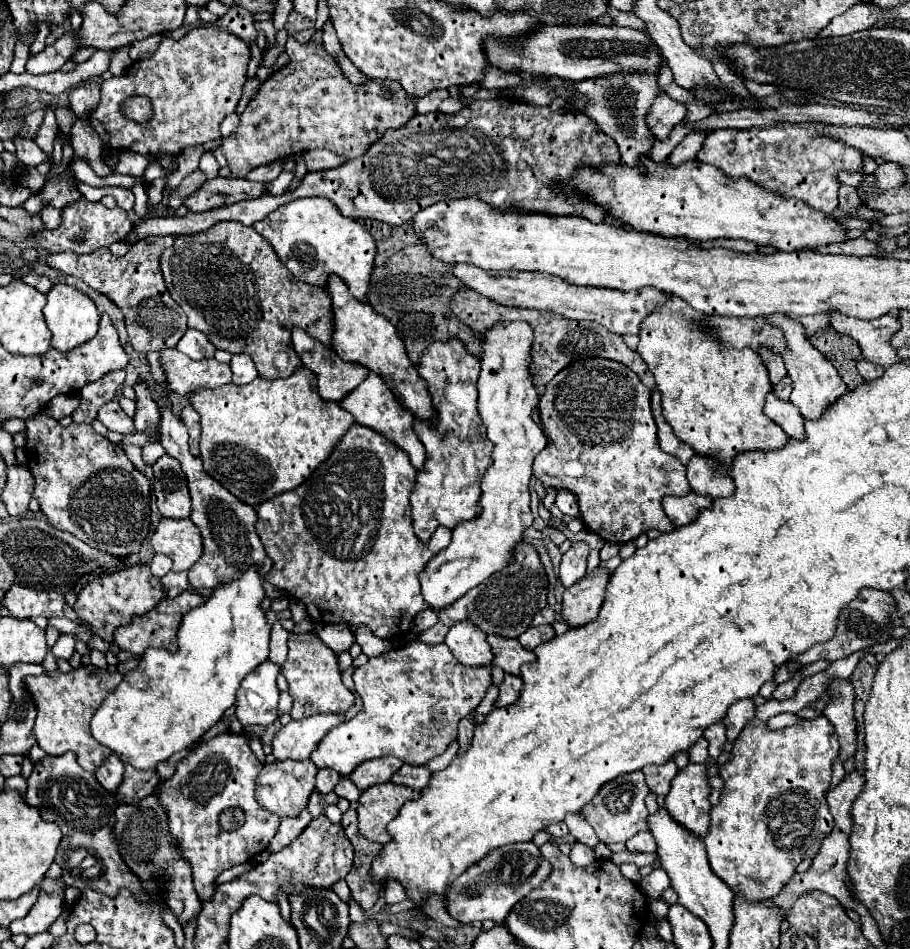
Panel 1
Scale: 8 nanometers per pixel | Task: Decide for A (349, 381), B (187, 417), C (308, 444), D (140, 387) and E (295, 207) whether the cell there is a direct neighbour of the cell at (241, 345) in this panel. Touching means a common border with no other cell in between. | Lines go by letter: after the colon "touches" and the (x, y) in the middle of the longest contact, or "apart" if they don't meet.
A: touches (308, 335)
B: apart
C: touches (279, 377)
D: apart
E: touches (282, 261)

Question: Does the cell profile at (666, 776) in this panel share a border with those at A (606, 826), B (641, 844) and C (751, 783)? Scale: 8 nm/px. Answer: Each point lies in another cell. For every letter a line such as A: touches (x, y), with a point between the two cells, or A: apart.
A: touches (646, 781)
B: apart
C: apart

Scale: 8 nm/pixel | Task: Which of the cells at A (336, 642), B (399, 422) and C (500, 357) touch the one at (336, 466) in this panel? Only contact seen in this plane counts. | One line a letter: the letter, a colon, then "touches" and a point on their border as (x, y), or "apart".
A: touches (336, 623)
B: touches (391, 440)
C: touches (426, 564)

